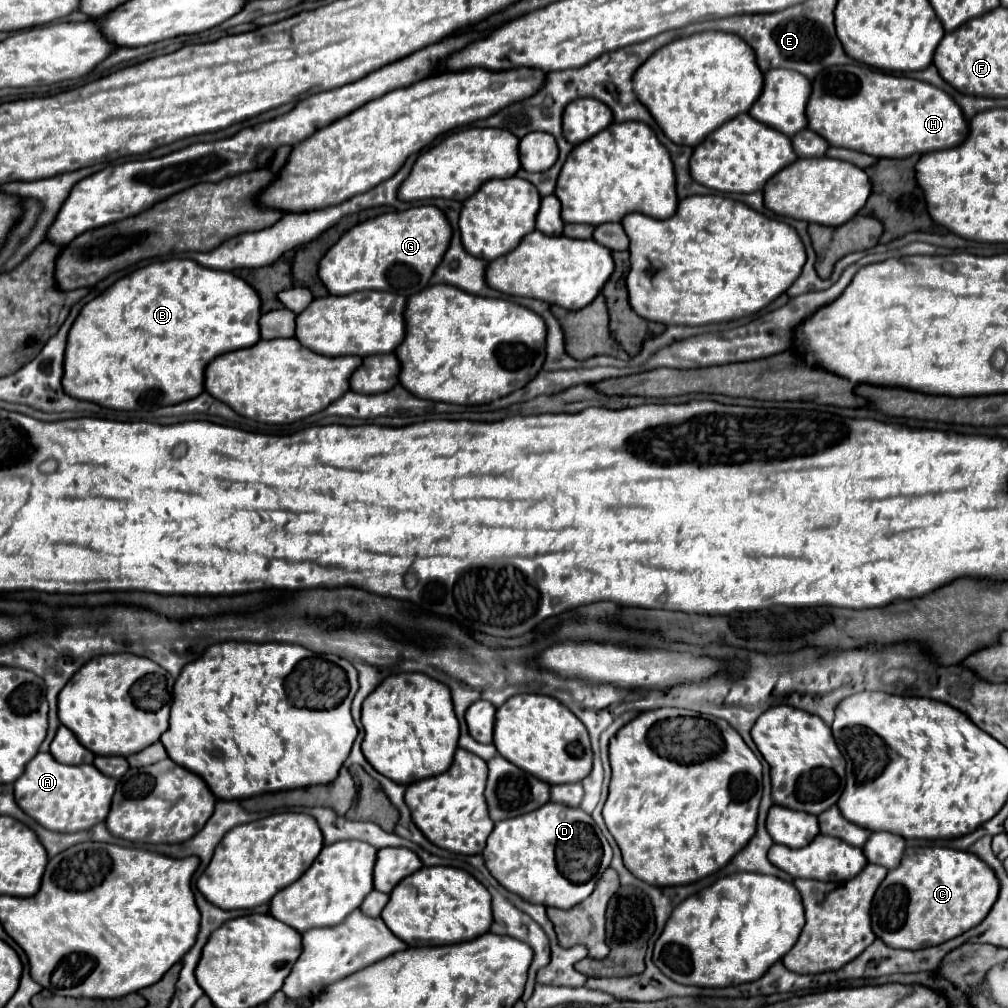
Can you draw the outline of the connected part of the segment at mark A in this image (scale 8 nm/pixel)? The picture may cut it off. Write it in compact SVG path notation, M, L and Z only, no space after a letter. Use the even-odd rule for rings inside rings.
M37 753L25 767L25 773L15 781L17 805L37 823L51 831L87 831L105 821L117 779L103 775L95 765L63 765L51 753Z

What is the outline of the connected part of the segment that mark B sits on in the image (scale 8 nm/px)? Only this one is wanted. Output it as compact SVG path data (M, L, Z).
M167 259L139 267L83 305L67 339L63 391L75 399L119 411L153 411L193 399L205 389L203 371L209 361L259 341L259 307L259 295L243 279L201 267L191 259Z

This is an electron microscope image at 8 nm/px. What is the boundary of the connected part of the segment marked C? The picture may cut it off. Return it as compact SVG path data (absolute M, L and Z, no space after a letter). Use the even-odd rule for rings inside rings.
M911 847L905 849L905 855L893 871L887 873L887 877L881 881L871 907L871 927L873 933L883 943L895 943L889 947L899 949L925 949L931 945L941 945L943 941L949 941L975 925L979 925L985 915L991 911L993 903L997 901L999 881L993 873L993 869L983 863L977 855L969 851L957 851L947 847Z

